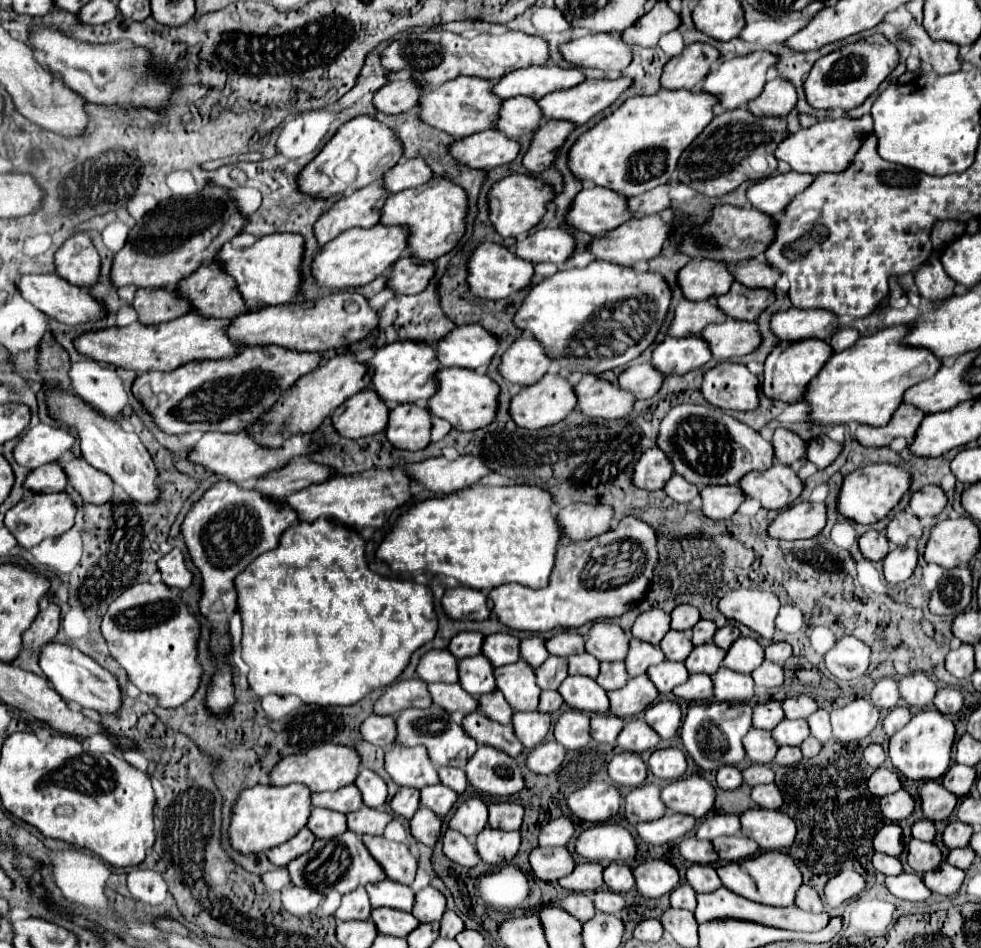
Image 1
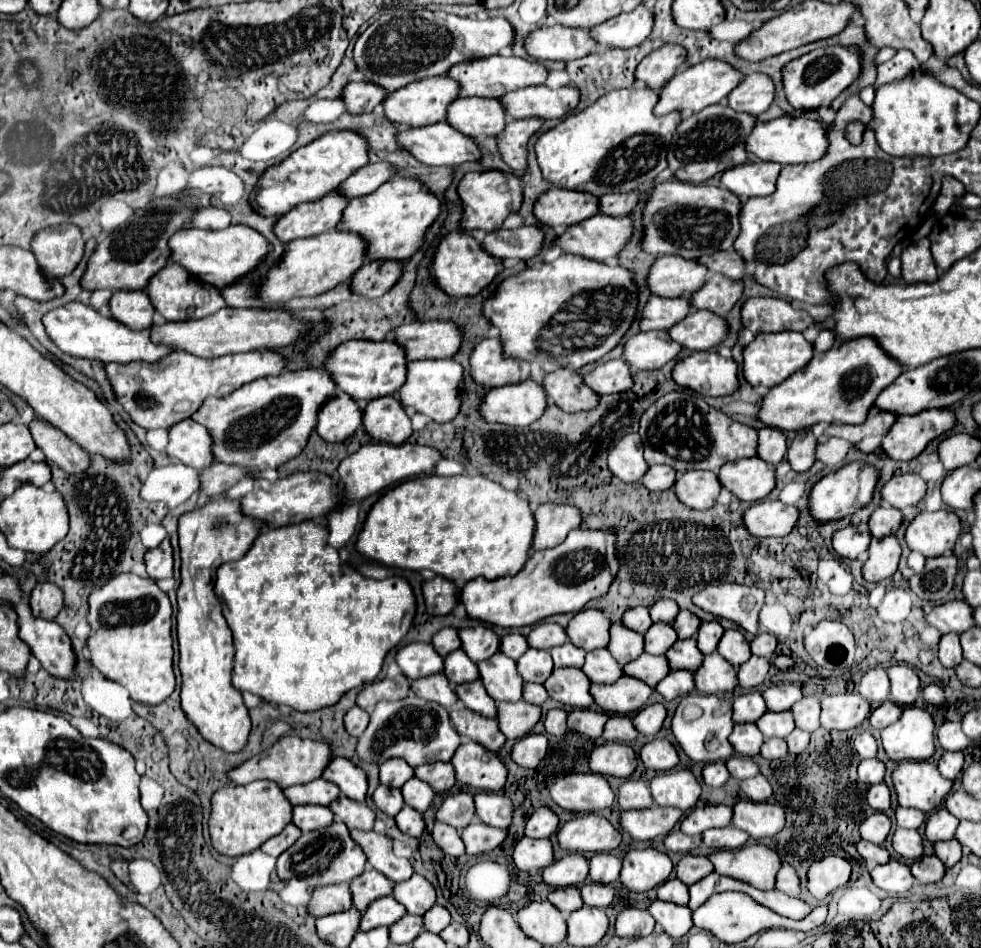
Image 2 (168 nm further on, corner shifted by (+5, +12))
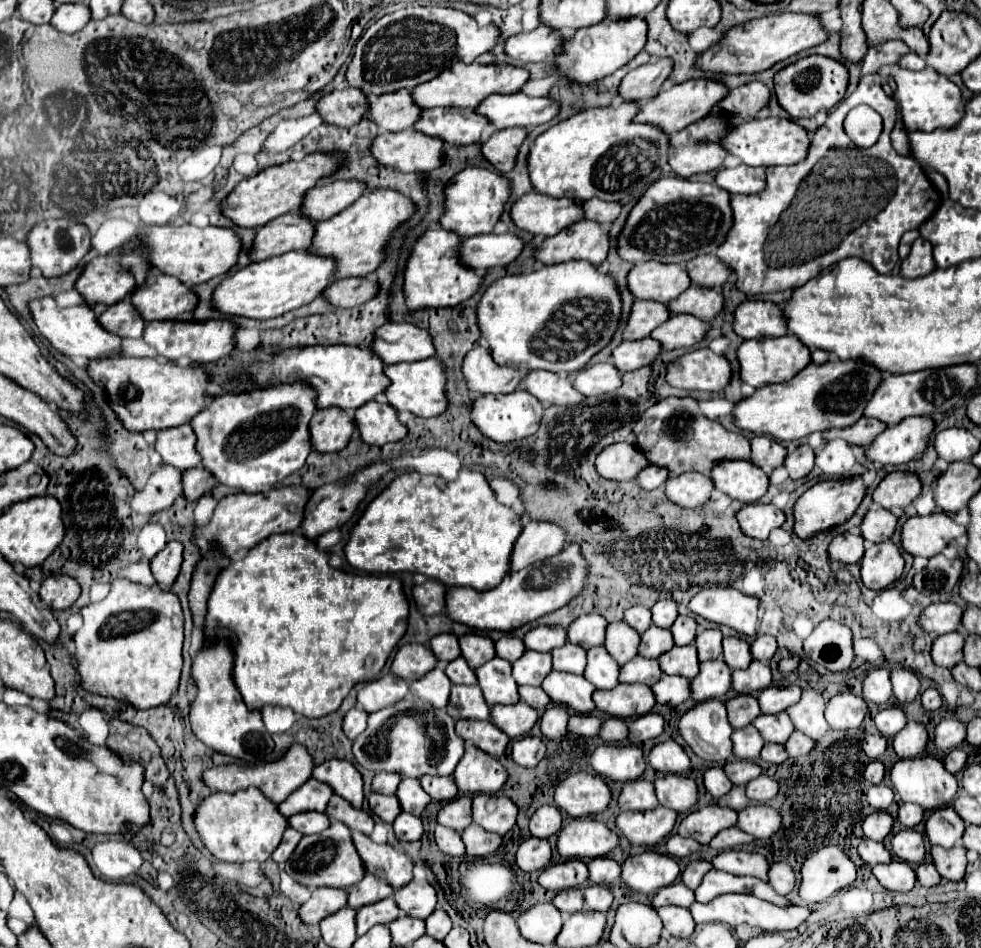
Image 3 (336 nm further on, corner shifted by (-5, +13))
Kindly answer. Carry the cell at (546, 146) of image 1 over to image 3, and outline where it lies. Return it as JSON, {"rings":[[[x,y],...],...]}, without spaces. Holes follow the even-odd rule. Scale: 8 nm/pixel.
{"rings":[[[522,127],[496,131],[490,135],[488,141],[480,143],[480,153],[500,173],[508,173],[514,167],[516,153],[518,153],[524,137],[526,137],[526,129],[522,129]]]}

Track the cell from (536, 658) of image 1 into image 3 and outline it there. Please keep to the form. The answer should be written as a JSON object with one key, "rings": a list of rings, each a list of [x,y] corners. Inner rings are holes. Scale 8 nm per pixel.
{"rings":[[[504,635],[500,637],[496,643],[494,643],[494,649],[496,649],[496,655],[500,659],[506,659],[510,663],[514,663],[516,659],[522,657],[524,653],[524,643],[518,639],[518,637],[510,637],[510,635]]]}

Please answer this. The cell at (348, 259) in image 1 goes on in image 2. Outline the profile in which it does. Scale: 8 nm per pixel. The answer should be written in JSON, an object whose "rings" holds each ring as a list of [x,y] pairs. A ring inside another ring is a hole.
{"rings":[[[334,230],[312,238],[296,238],[288,242],[280,266],[272,268],[264,278],[262,304],[280,306],[296,296],[316,296],[336,284],[348,282],[348,278],[352,278],[352,274],[364,264],[364,242],[360,242],[360,234],[344,234]]]}

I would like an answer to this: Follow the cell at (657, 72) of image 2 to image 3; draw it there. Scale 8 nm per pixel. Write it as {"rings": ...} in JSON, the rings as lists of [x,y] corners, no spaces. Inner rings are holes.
{"rings":[[[658,59],[656,63],[646,63],[640,65],[638,69],[630,71],[620,87],[618,95],[626,101],[648,101],[658,95],[660,85],[668,79],[672,73],[672,61],[670,59]]]}

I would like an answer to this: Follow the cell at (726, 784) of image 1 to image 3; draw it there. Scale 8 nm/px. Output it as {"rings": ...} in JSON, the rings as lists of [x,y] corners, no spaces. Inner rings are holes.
{"rings":[[[712,767],[704,773],[704,787],[712,797],[722,797],[732,789],[732,783],[724,775],[722,767]]]}

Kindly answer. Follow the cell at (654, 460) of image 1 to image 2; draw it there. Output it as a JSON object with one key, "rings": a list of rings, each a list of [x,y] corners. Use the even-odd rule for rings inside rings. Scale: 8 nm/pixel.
{"rings":[[[626,434],[614,444],[608,456],[610,472],[622,482],[638,482],[648,472],[648,464],[642,452],[644,444],[640,434]]]}

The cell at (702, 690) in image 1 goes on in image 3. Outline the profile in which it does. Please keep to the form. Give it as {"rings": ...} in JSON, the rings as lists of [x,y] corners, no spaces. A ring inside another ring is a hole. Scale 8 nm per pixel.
{"rings":[[[662,675],[660,681],[652,687],[656,703],[662,705],[680,705],[690,699],[690,681],[678,675]]]}

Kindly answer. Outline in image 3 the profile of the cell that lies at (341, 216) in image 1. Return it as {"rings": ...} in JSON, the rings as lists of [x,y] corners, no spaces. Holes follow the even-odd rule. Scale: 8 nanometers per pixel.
{"rings":[[[286,213],[258,229],[250,247],[250,261],[258,263],[288,251],[306,251],[314,235],[314,221],[300,213]]]}

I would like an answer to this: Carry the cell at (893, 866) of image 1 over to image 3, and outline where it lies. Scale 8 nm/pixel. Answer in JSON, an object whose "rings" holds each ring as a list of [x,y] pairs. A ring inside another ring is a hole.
{"rings":[[[864,839],[864,841],[858,845],[858,855],[862,857],[862,861],[864,861],[866,865],[890,863],[890,861],[892,861],[890,851],[888,851],[882,843],[876,843],[876,841],[870,841],[870,839]]]}

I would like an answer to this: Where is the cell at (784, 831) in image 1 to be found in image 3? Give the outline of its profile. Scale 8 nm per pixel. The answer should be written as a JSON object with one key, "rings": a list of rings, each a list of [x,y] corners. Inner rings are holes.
{"rings":[[[748,805],[738,813],[738,827],[756,839],[770,839],[780,829],[780,813],[768,805]]]}

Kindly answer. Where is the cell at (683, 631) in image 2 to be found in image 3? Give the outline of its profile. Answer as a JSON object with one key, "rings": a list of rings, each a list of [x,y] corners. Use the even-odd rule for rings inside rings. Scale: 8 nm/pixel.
{"rings":[[[678,617],[670,627],[674,645],[690,645],[696,637],[696,621],[692,617]]]}

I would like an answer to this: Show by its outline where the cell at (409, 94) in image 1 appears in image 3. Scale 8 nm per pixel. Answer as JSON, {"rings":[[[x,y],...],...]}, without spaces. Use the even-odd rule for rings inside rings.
{"rings":[[[350,87],[324,95],[316,105],[316,111],[324,119],[324,123],[334,127],[356,125],[362,119],[362,113],[366,113],[366,109],[368,109],[366,95]]]}

